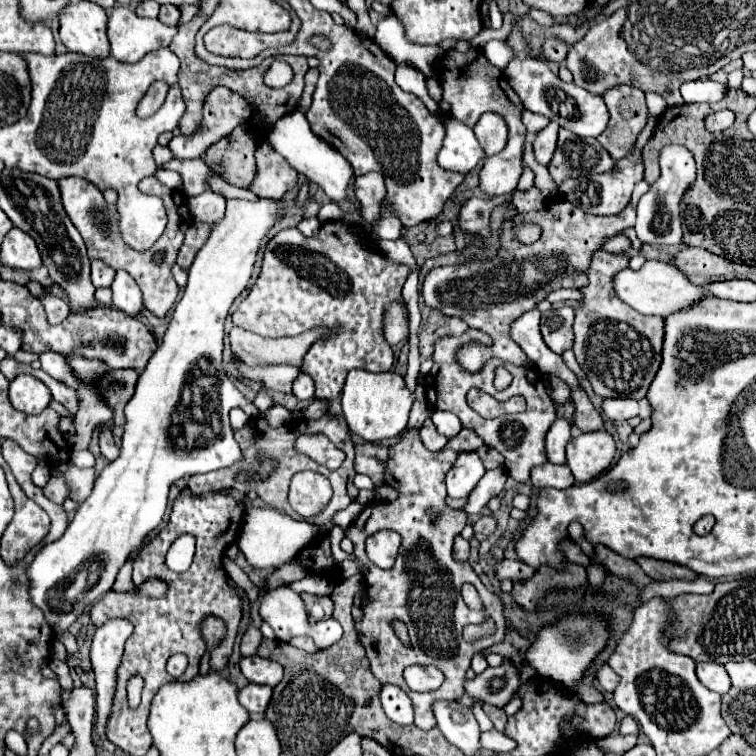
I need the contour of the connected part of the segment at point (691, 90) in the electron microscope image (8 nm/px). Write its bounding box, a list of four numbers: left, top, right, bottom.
[680,78,725,104]

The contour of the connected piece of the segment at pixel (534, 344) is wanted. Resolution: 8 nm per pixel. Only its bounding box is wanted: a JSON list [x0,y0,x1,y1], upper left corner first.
[511,310,581,388]

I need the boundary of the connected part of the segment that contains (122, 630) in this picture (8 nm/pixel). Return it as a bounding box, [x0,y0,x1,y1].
[91,618,133,736]

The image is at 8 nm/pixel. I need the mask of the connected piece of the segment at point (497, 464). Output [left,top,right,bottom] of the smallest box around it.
[476,445,503,470]

